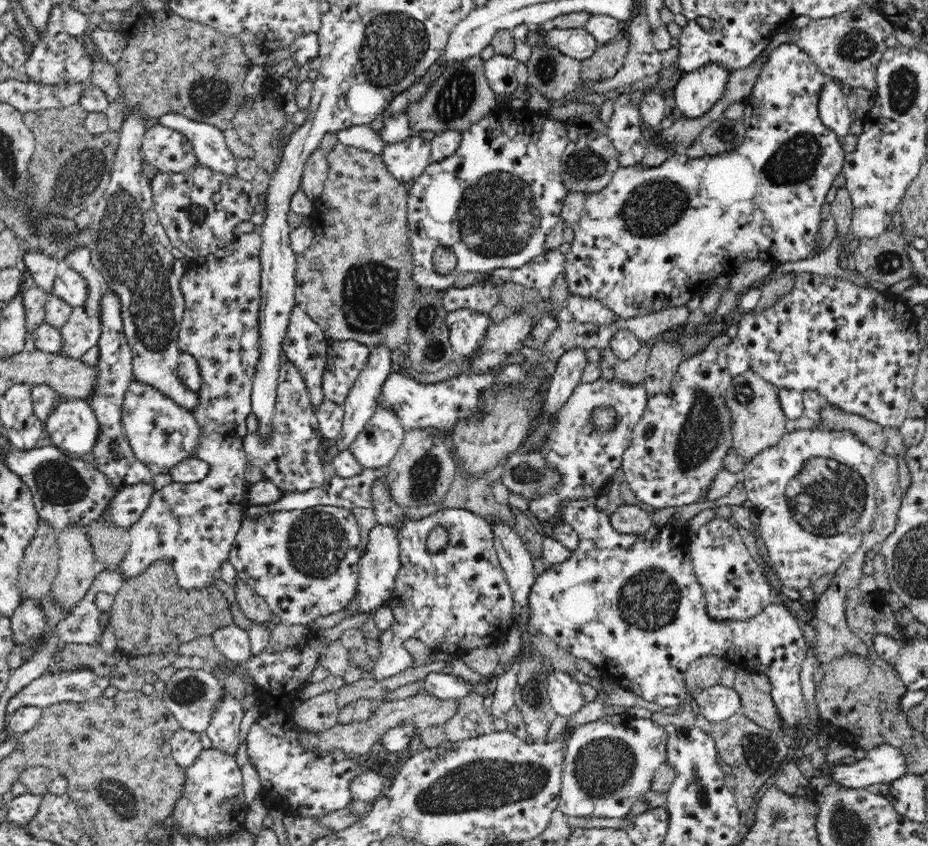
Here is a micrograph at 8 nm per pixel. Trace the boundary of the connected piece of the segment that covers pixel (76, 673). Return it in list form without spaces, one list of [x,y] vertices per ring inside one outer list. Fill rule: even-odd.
[[[78,668],[76,670],[56,671],[55,673],[45,673],[25,686],[18,694],[15,694],[6,705],[8,716],[14,715],[24,706],[37,706],[44,708],[56,703],[72,702],[83,704],[86,701],[95,701],[103,697],[104,691],[110,686],[109,677],[98,677],[91,670]]]

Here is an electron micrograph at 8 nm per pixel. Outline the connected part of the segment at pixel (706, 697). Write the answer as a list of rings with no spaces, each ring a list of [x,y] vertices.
[[[721,683],[700,689],[692,698],[698,704],[701,712],[709,722],[722,722],[734,714],[740,712],[740,697],[731,687]]]

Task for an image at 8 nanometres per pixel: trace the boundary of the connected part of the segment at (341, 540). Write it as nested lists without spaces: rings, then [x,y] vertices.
[[[314,506],[314,508],[305,508],[292,510],[290,512],[274,512],[266,516],[258,516],[256,520],[246,518],[242,520],[231,549],[229,550],[229,560],[233,564],[237,575],[245,584],[254,590],[269,605],[269,608],[276,615],[280,615],[282,622],[288,624],[309,624],[320,616],[326,616],[341,610],[344,610],[350,604],[352,597],[356,594],[356,584],[358,584],[358,563],[362,550],[362,538],[360,537],[360,528],[356,523],[355,511],[347,508]]]

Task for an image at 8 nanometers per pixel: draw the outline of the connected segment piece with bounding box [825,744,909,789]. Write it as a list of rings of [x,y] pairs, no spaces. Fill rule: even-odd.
[[[880,744],[867,755],[851,765],[834,766],[825,775],[836,779],[848,788],[871,788],[881,784],[890,784],[908,774],[903,751],[887,744]]]

